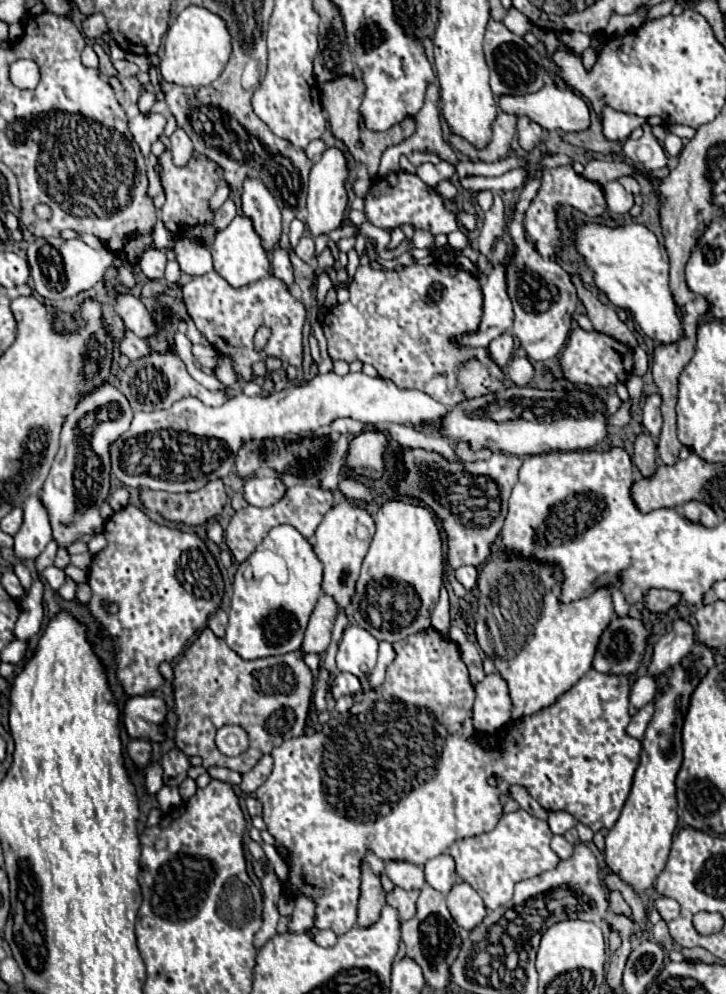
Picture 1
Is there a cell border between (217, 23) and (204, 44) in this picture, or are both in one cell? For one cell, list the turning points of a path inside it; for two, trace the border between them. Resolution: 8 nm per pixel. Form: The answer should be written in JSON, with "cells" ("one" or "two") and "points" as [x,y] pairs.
{"cells":"one","points":[[213,34]]}

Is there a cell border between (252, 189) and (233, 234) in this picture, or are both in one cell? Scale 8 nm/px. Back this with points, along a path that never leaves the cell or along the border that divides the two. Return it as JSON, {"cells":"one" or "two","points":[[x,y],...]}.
{"cells":"two","points":[[242,215],[248,216],[253,221],[255,232],[257,232],[257,234],[261,237],[263,246],[266,248],[266,251],[271,252]]}

